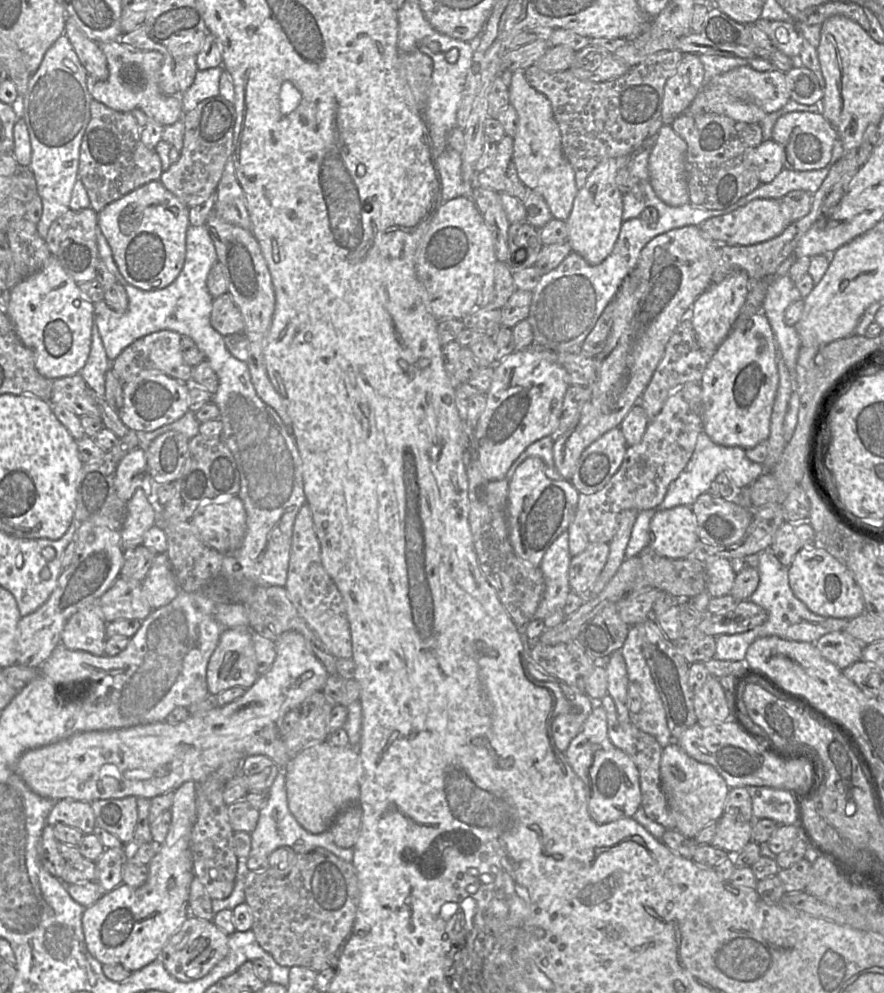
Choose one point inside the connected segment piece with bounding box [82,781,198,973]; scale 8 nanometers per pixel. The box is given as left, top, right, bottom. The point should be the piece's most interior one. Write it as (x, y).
(128, 926)

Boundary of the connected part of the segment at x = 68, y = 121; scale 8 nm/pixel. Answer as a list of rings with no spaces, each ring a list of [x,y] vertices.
[[[62,35],[47,50],[38,70],[31,74],[26,92],[18,96],[12,105],[27,126],[31,143],[29,169],[36,181],[37,193],[42,203],[42,215],[37,226],[39,235],[44,239],[51,224],[69,209],[72,191],[78,180],[80,146],[91,118],[90,105],[93,97],[89,91],[90,76],[81,64],[69,39]]]

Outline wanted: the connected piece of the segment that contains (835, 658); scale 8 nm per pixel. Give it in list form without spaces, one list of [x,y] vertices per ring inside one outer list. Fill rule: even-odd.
[[[845,631],[825,634],[814,645],[825,659],[841,670],[860,661],[866,647]]]

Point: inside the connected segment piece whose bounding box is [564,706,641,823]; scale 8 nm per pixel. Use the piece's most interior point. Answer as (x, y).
(612, 779)

